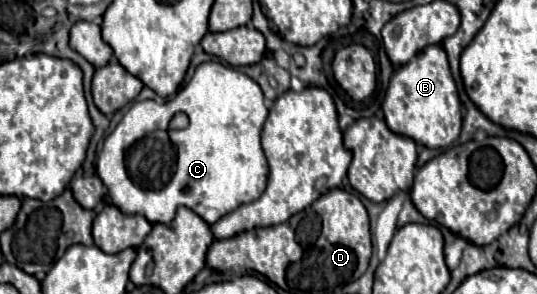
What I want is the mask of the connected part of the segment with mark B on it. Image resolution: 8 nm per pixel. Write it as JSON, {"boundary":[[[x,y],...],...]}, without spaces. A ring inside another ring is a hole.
{"boundary":[[[427,46],[409,64],[399,66],[383,100],[385,124],[391,132],[407,136],[427,148],[447,148],[461,132],[461,102],[453,82],[447,54],[441,46]]]}

